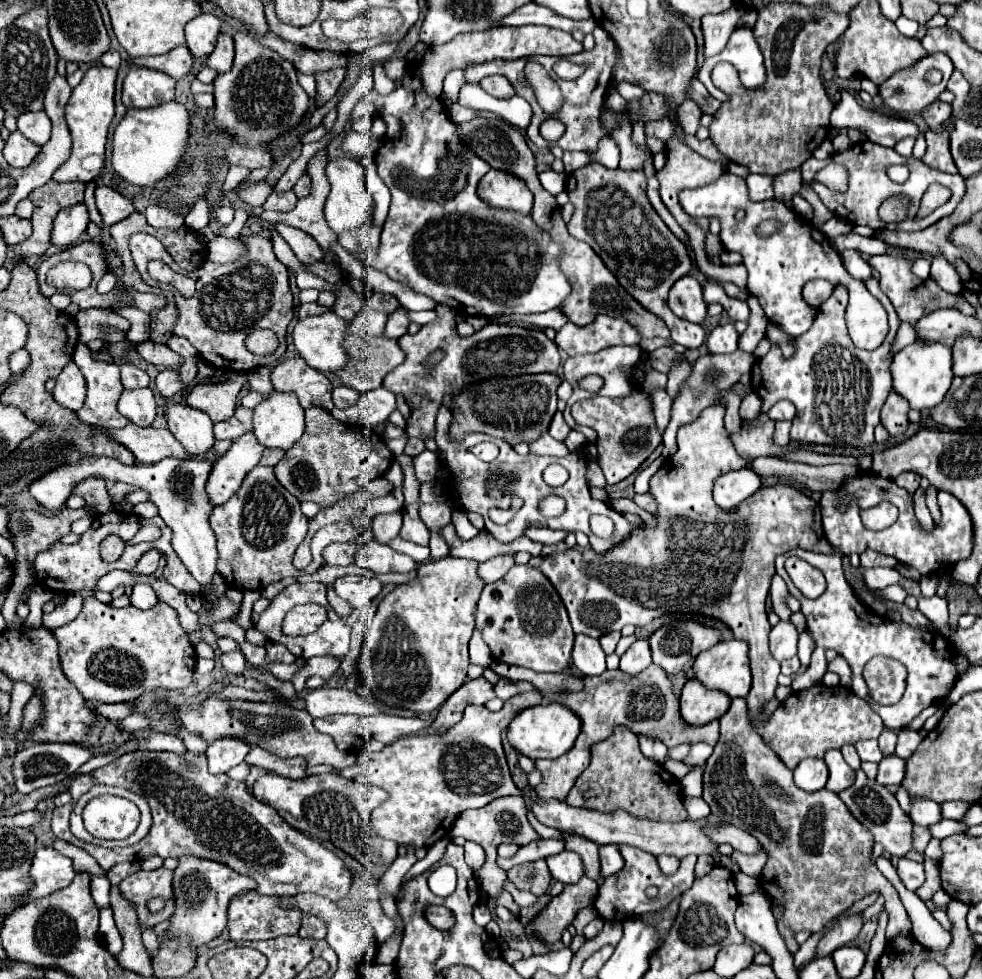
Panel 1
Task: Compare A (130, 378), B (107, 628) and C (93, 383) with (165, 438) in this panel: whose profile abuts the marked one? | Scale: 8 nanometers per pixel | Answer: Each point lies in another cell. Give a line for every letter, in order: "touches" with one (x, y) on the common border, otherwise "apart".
A: apart
B: apart
C: touches (111, 427)

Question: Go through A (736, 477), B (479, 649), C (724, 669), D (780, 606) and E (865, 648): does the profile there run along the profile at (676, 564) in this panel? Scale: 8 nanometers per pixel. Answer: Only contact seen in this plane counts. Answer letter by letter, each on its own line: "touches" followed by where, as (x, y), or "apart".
A: touches (734, 506)
B: apart
C: touches (749, 662)
D: touches (769, 583)
E: touches (800, 548)

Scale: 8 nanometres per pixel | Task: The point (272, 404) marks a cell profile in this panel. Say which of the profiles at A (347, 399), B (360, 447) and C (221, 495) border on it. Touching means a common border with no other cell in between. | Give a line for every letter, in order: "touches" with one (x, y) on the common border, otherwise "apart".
A: apart
B: touches (302, 434)
C: touches (257, 440)

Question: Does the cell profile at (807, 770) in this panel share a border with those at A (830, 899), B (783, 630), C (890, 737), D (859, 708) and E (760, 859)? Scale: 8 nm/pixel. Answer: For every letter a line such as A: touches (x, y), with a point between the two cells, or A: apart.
A: touches (802, 788)
B: apart
C: apart
D: touches (808, 758)
E: apart

